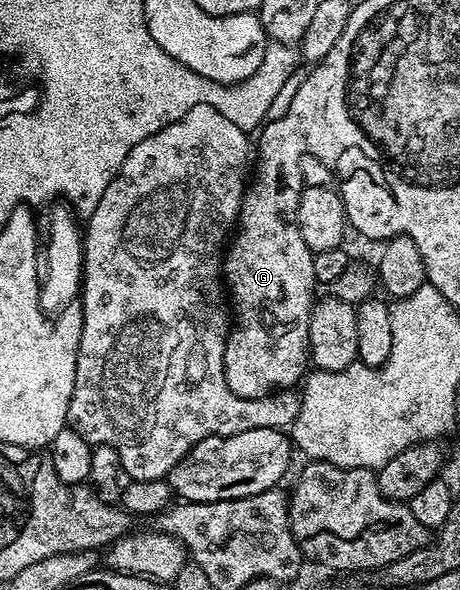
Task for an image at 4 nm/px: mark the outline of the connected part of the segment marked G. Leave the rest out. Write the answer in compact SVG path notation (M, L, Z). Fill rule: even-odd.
M240 211L237 247L229 260L232 330L226 336L222 366L224 381L236 397L263 399L303 382L310 354L308 325L316 302L314 256L292 217L282 231L246 231L246 215ZM278 341L284 341L284 353L270 353Z

